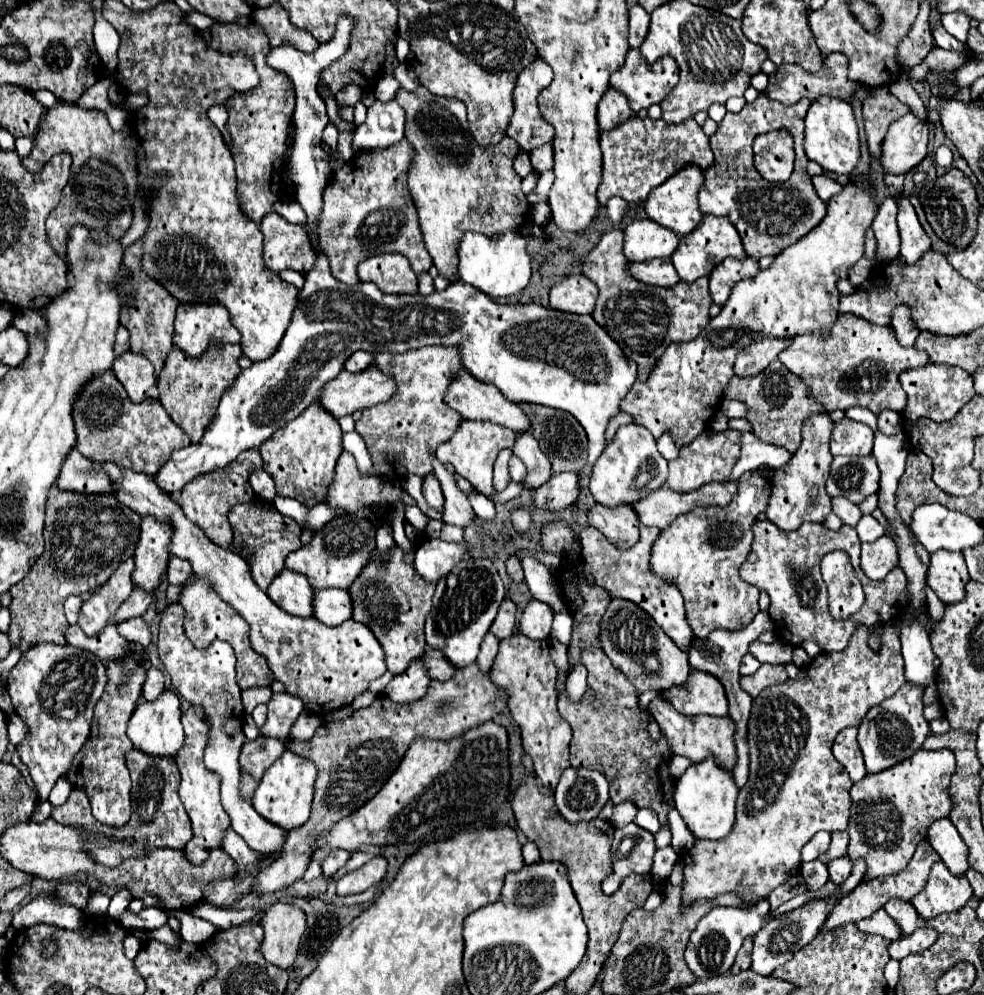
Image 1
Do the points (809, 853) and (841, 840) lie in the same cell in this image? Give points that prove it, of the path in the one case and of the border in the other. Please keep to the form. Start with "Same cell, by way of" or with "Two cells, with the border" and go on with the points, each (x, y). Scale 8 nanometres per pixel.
Two cells, with the border (819, 859), (819, 857), (822, 854), (825, 854), (829, 850), (831, 842), (831, 833)

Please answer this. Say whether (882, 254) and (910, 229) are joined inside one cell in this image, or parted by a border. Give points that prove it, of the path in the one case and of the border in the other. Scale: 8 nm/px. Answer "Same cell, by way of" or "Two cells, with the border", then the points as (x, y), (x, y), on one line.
Two cells, with the border (898, 196), (896, 222), (897, 231), (899, 231), (901, 240), (899, 255)

